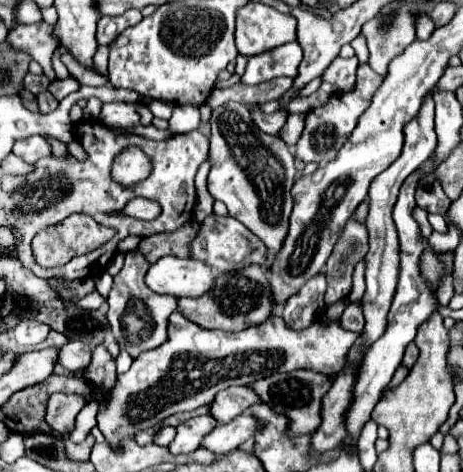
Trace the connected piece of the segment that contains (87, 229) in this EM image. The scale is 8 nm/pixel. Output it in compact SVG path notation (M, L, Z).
M73 214L65 220L61 220L59 224L53 224L45 230L41 230L35 238L33 238L33 254L35 254L35 260L49 268L49 266L61 266L65 262L69 262L73 256L81 256L81 254L87 254L95 248L99 248L101 244L105 244L107 240L111 240L115 234L113 228L107 228L107 226L101 226L97 224L91 216L85 216L85 214Z

